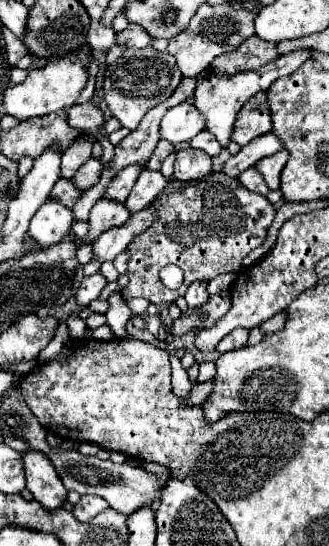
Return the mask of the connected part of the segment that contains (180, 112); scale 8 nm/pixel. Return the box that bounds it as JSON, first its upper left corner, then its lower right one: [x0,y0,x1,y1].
[160,102,204,144]

